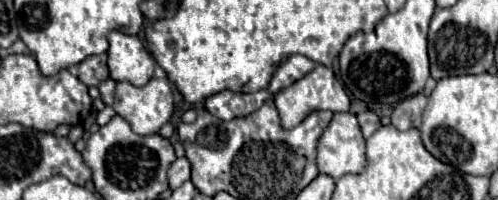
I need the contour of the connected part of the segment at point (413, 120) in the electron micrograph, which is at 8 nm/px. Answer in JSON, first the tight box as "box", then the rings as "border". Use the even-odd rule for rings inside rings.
{"box":[391,93,427,131],"border":[[[423,93],[401,101],[401,103],[395,107],[393,115],[391,115],[393,125],[395,125],[399,131],[407,131],[407,129],[411,129],[411,127],[417,127],[417,129],[419,129],[421,113],[423,113],[425,105],[427,105],[427,97],[425,97]]]}

